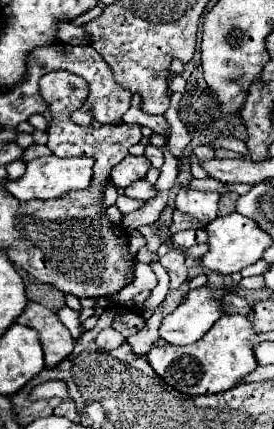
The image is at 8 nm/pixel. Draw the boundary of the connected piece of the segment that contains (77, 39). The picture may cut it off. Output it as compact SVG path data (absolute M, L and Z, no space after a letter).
M69 22L59 24L59 40L69 42L69 44L91 44L91 38L85 32L85 28L69 24Z

